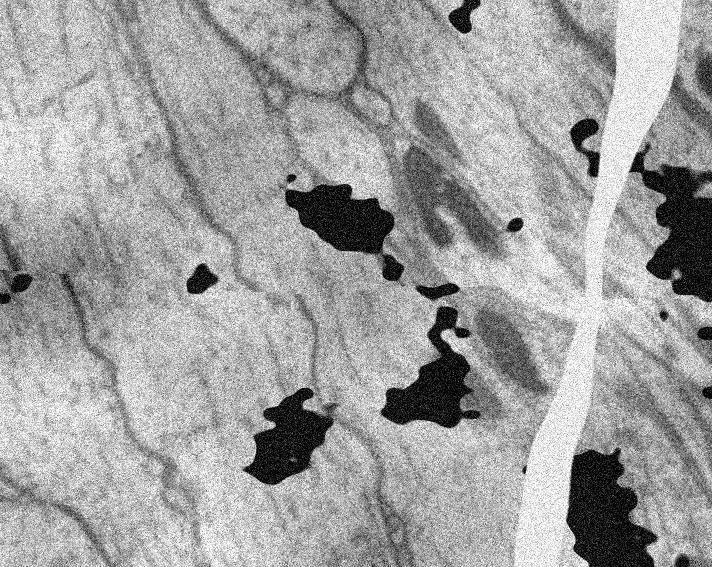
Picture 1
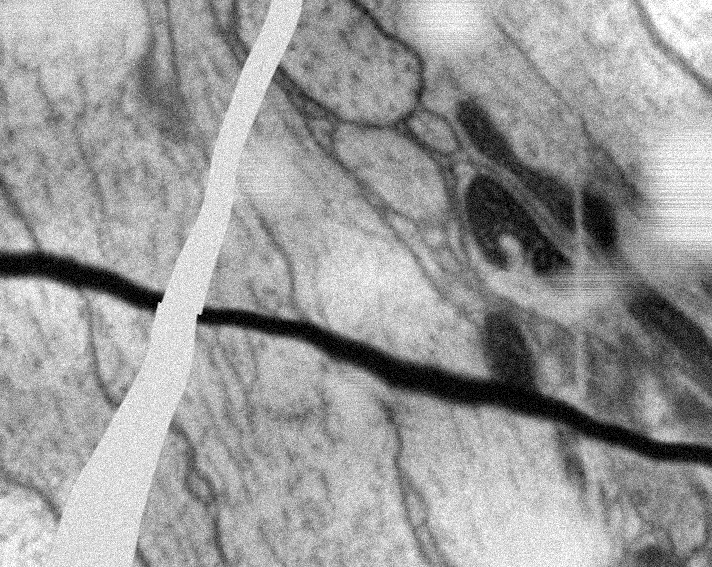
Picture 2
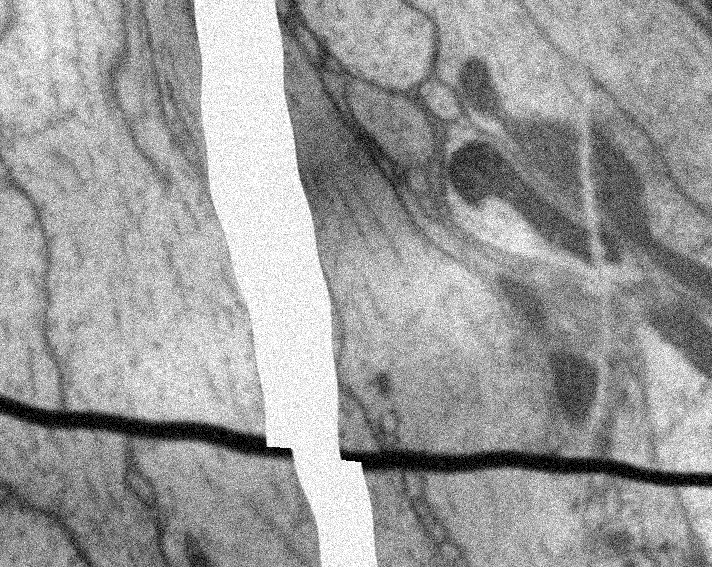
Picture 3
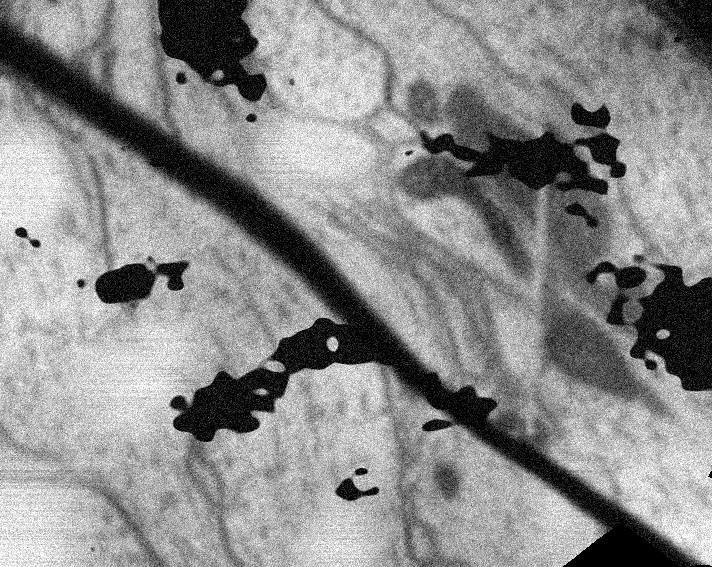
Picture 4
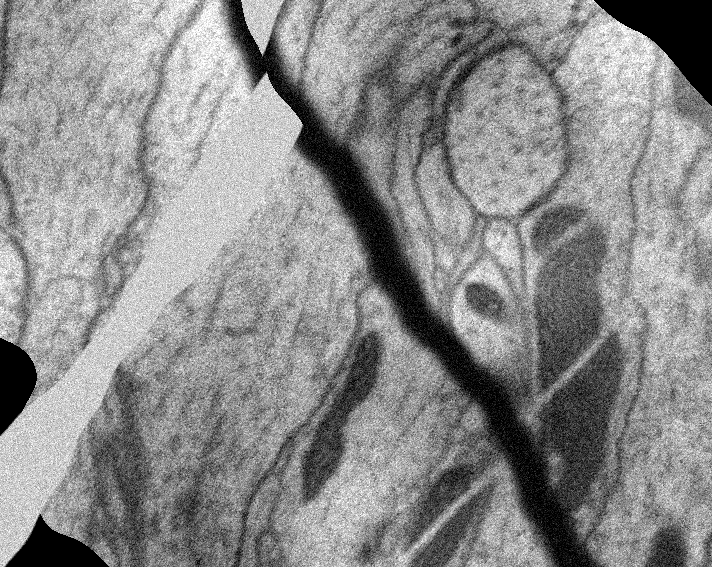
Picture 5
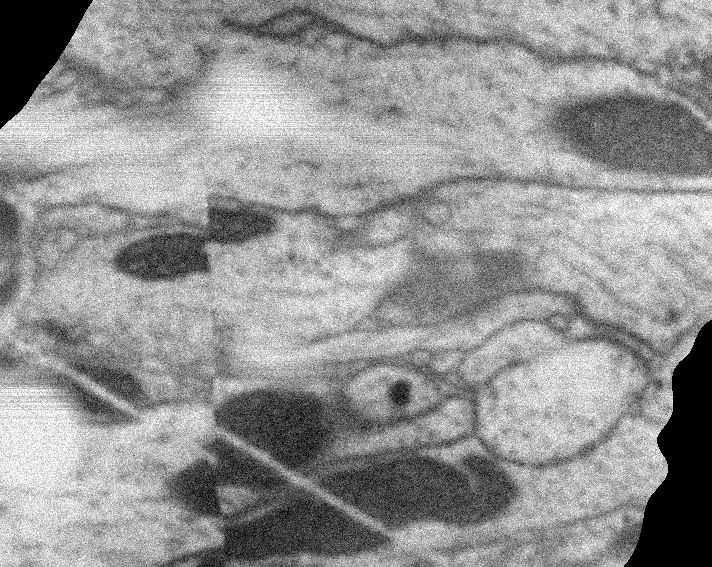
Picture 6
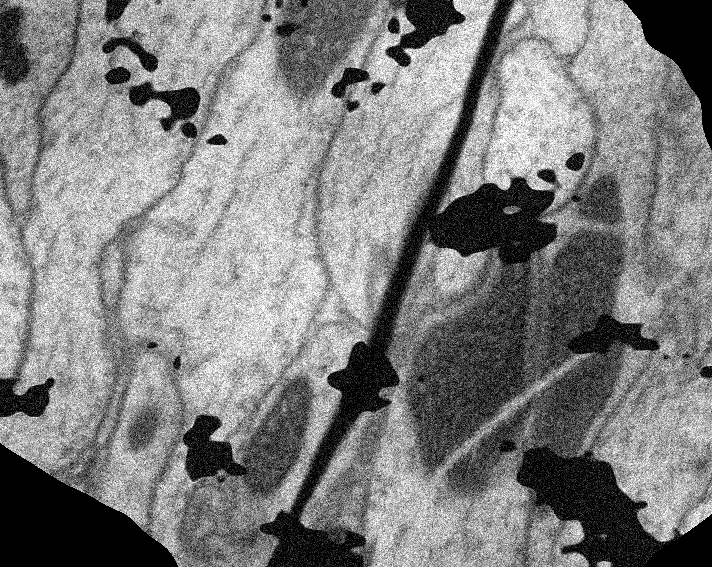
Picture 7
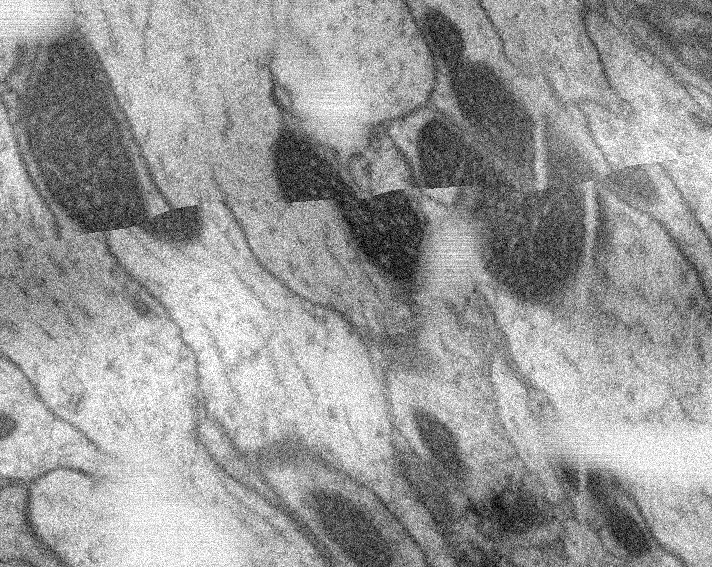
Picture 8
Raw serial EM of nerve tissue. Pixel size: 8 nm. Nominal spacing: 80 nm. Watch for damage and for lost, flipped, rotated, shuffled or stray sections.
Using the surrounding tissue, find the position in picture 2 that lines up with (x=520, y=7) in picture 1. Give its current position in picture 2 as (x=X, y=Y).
(x=600, y=22)

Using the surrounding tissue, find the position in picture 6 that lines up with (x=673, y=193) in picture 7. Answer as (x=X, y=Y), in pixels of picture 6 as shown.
(x=540, y=554)

